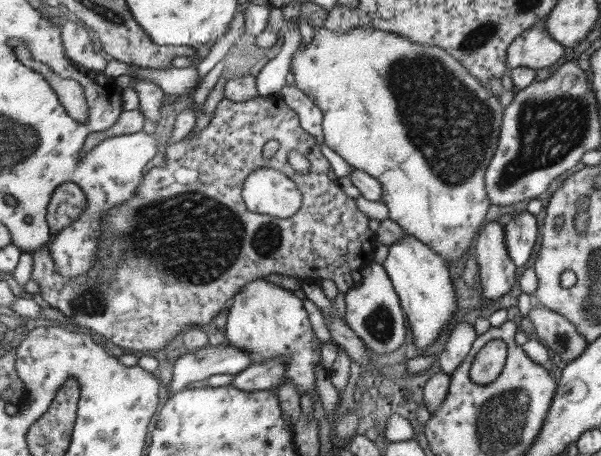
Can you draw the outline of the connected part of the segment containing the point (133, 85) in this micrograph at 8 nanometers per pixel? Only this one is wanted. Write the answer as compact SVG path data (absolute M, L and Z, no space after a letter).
M131 74L123 75L115 80L120 89L134 89L140 95L140 108L143 114L155 124L162 118L160 110L164 103L164 98L168 96L164 90L158 86L157 83L148 80L141 80L141 78L134 79Z

